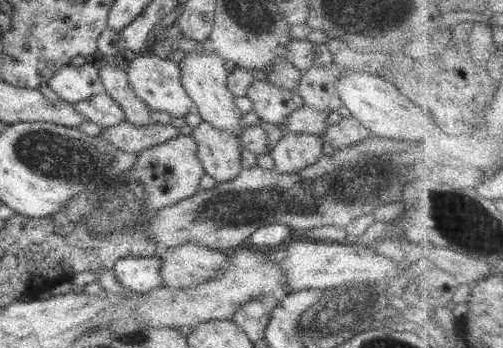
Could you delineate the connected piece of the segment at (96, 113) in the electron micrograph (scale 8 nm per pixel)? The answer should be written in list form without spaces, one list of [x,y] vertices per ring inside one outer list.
[[[106,92],[74,104],[77,113],[91,123],[106,128],[121,123],[125,114],[118,103]]]

